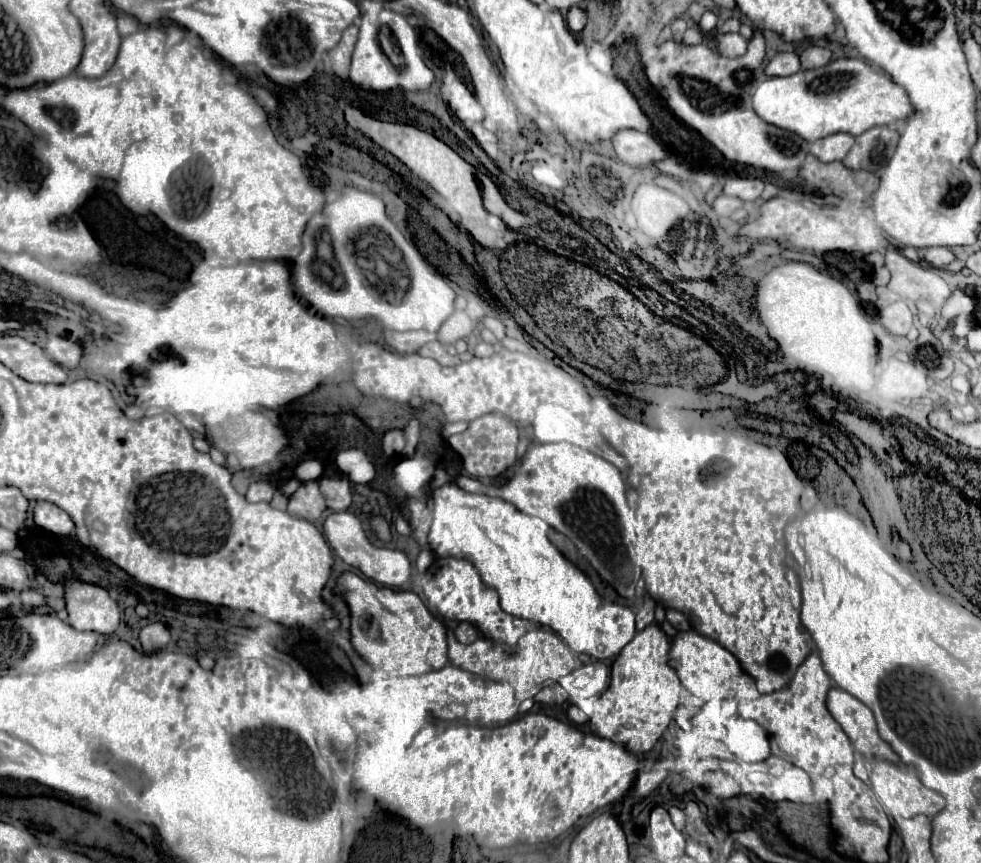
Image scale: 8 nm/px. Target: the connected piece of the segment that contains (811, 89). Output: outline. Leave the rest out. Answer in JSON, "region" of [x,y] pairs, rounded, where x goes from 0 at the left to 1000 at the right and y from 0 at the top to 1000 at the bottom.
{"region":[[[851,68],[839,80],[814,82],[804,89],[784,89],[774,96],[774,101],[768,110],[768,124],[778,140],[782,140],[794,149],[808,152],[825,166],[829,166],[837,159],[849,156],[849,154],[857,154],[857,152],[874,159],[894,145],[908,145],[914,140],[925,140],[931,131],[931,122],[925,112],[925,105],[878,68]]]}

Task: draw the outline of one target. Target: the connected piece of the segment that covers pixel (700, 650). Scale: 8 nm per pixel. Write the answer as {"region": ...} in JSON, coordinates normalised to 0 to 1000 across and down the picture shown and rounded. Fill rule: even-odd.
{"region":[[[692,731],[684,745],[682,752],[682,766],[684,773],[688,775],[694,794],[698,796],[698,801],[702,801],[704,805],[717,810],[717,812],[725,812],[725,810],[739,810],[739,808],[747,808],[753,812],[768,812],[772,808],[776,808],[776,803],[770,796],[770,789],[759,782],[753,773],[753,766],[739,754],[731,743],[721,740],[721,738],[710,733],[710,731]]]}

